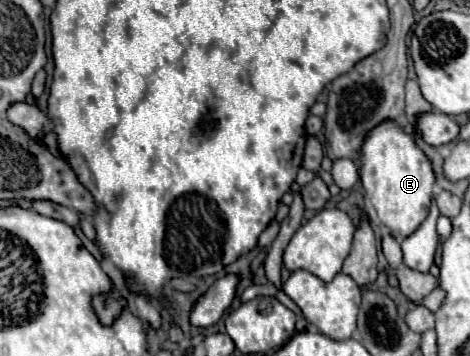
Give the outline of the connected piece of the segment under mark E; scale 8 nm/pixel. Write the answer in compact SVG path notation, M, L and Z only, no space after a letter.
M381 126L369 134L365 150L361 150L359 176L365 194L369 196L377 218L395 236L407 238L413 234L429 214L435 174L427 156L417 148L411 134L403 126Z

